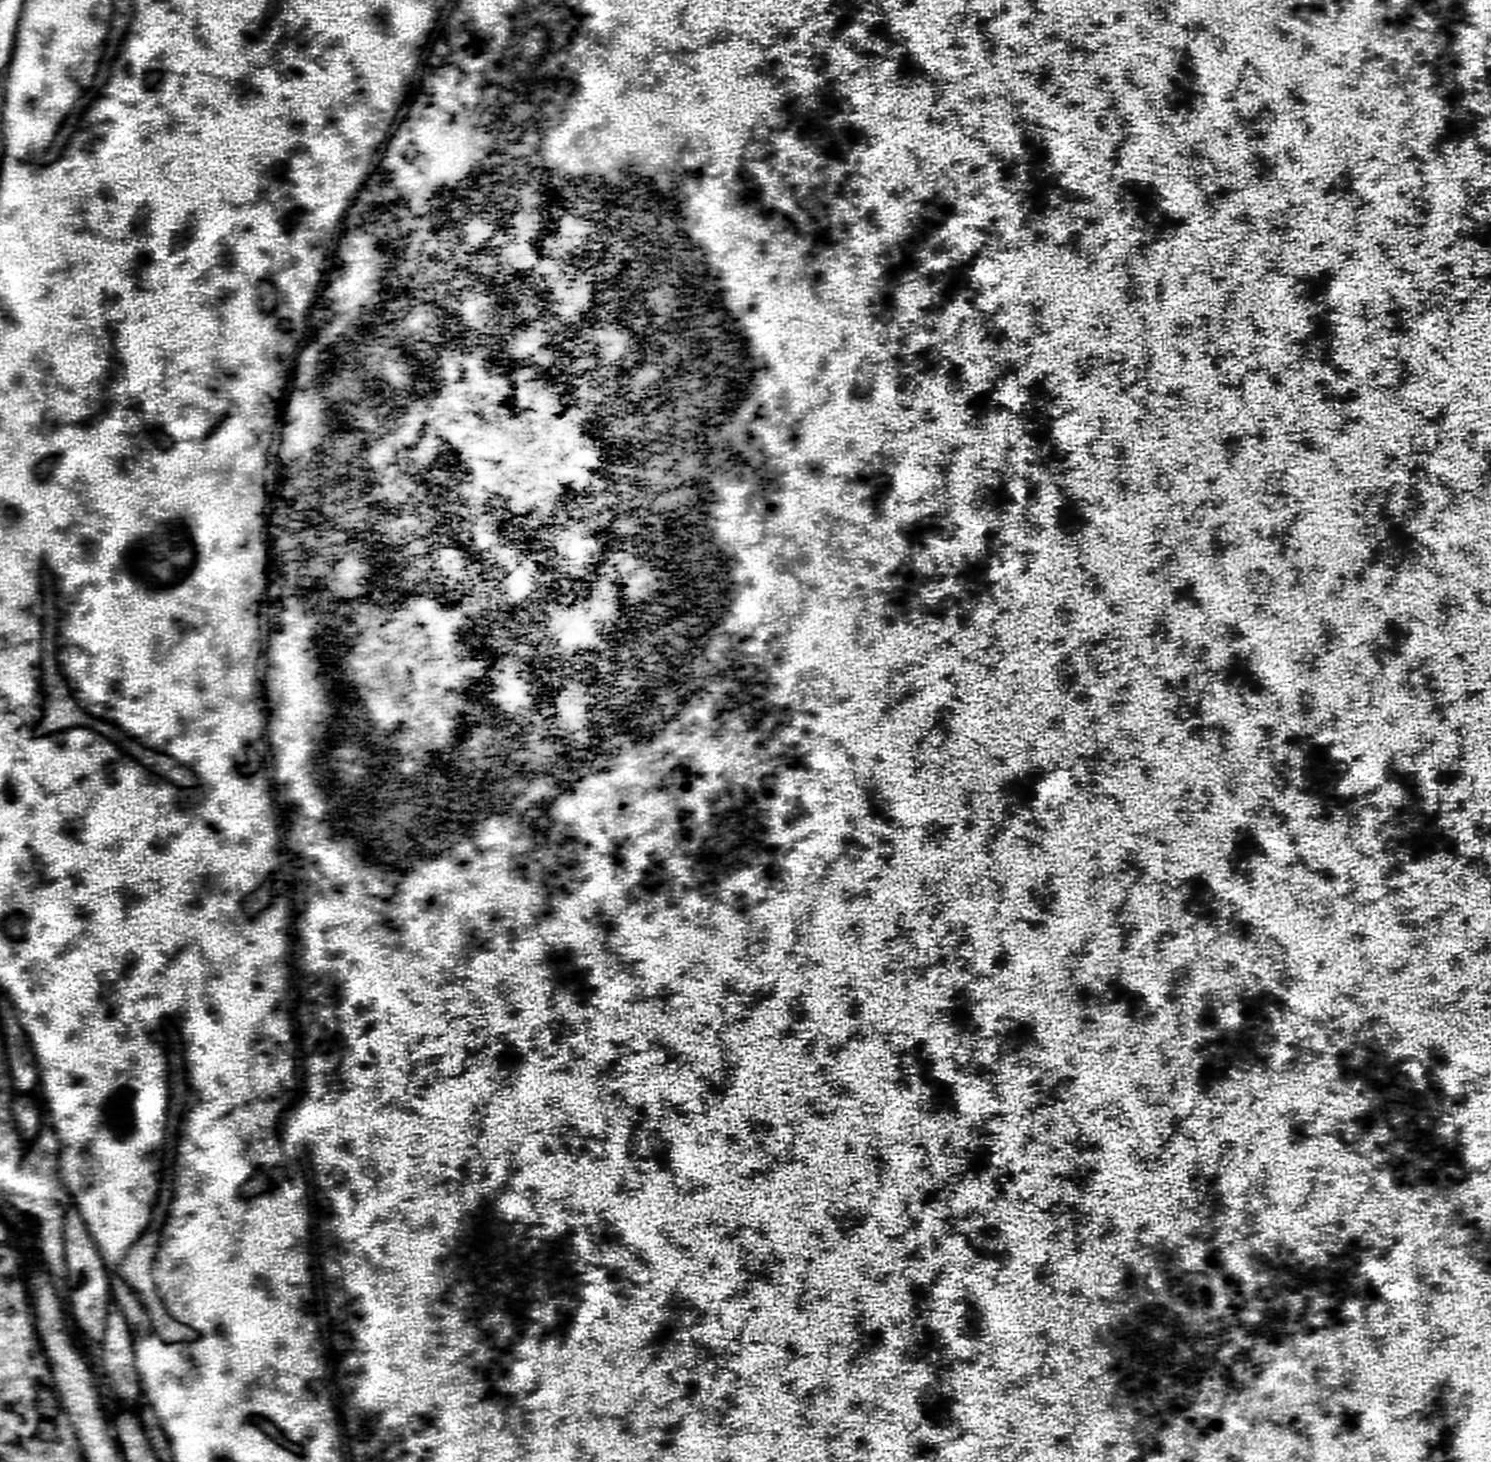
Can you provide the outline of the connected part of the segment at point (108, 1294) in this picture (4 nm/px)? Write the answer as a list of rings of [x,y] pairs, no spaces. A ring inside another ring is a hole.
[[[69,1211],[64,1223],[64,1246],[66,1248],[66,1281],[68,1280],[66,1304],[70,1309],[71,1319],[74,1324],[76,1319],[76,1324],[84,1331],[86,1339],[99,1342],[106,1334],[106,1318],[114,1300],[114,1292],[110,1287],[110,1273],[104,1265],[100,1247],[96,1245],[96,1240],[90,1234],[87,1222],[80,1217],[79,1211]]]

